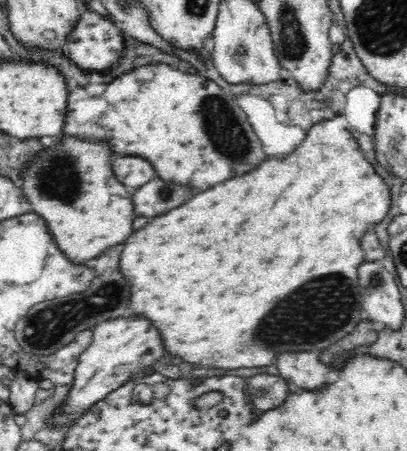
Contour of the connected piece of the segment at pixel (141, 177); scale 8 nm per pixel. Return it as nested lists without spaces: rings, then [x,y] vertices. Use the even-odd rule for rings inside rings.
[[[123,154],[118,158],[115,164],[117,176],[133,190],[158,176],[156,166],[148,158]]]

